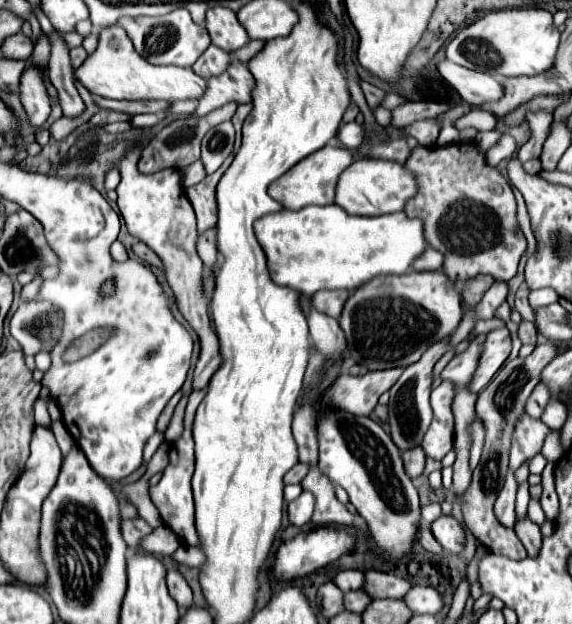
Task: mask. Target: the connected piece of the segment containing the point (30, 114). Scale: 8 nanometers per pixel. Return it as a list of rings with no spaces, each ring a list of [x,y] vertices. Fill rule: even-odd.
[[[29,66],[21,76],[21,102],[31,126],[41,126],[47,120],[51,112],[51,100],[43,82],[43,74],[39,74],[39,70],[33,66]]]

